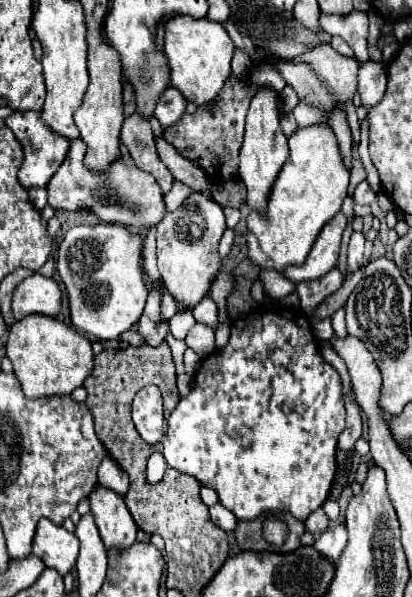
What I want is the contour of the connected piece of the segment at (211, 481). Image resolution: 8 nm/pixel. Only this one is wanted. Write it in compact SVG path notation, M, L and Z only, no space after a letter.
M259 312L257 320L251 320L247 326L239 326L239 322L233 322L231 326L231 338L225 348L217 350L215 356L203 358L201 366L195 374L193 388L187 396L181 396L177 408L169 416L169 430L163 436L163 456L167 464L183 474L191 474L199 480L201 486L213 488L219 496L219 502L229 508L239 520L255 520L261 512L277 510L277 512L291 512L299 520L307 520L307 516L317 510L325 498L329 496L329 490L333 486L333 478L337 472L335 452L337 452L337 438L345 430L345 406L341 400L341 378L337 370L325 362L323 356L319 356L319 348L315 342L315 336L311 332L311 326L301 326L301 320L283 320L275 312Z

